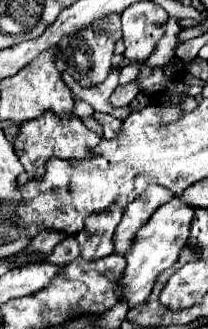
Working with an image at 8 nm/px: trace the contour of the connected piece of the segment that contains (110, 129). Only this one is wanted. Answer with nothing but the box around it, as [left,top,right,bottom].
[93,112,121,140]

